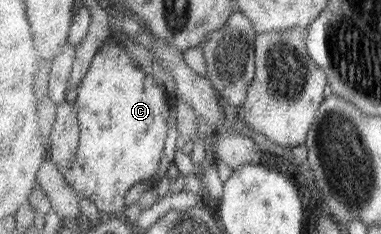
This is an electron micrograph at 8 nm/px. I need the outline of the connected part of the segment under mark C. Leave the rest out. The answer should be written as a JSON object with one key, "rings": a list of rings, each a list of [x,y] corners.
{"rings":[[[109,41],[104,45],[100,52],[94,57],[93,63],[90,65],[89,73],[84,77],[84,80],[76,88],[76,108],[79,125],[81,128],[81,137],[78,150],[76,151],[73,163],[62,172],[65,182],[76,191],[80,198],[88,199],[97,206],[97,209],[106,213],[106,216],[119,217],[123,216],[126,212],[126,196],[128,196],[128,190],[138,184],[138,182],[144,182],[144,180],[150,180],[158,168],[160,168],[160,162],[162,162],[162,154],[164,154],[164,144],[166,144],[166,136],[168,136],[168,118],[170,118],[170,100],[168,100],[168,94],[162,85],[158,85],[158,80],[152,78],[146,74],[144,70],[141,70],[138,65],[134,64],[134,60],[130,57],[130,54],[124,50],[122,44],[117,45]]]}

